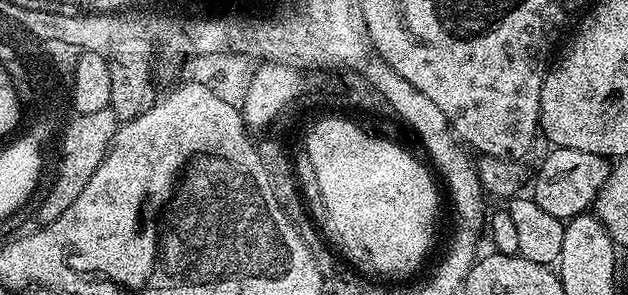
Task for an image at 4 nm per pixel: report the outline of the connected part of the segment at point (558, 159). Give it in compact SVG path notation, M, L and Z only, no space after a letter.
M553 147L551 151L552 153L541 162L540 169L534 172L530 196L538 202L538 206L542 206L542 210L567 222L575 216L585 215L595 205L596 195L602 190L606 178L610 178L612 164L609 157L586 154L586 150Z

